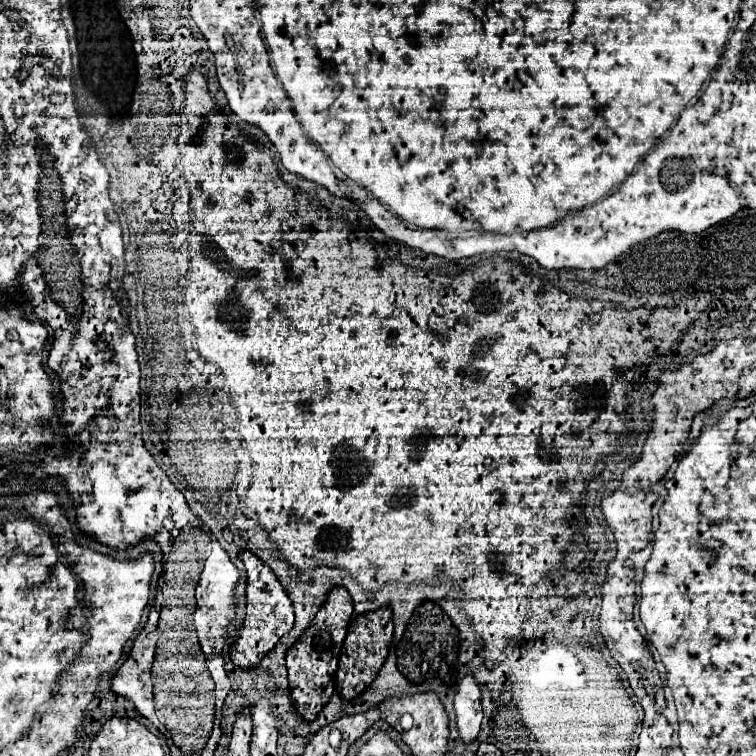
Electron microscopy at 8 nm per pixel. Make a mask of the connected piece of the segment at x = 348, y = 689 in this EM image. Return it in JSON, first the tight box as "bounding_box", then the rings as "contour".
{"bounding_box":[337,605,393,699],"contour":[[[387,605],[387,607],[381,607],[381,609],[369,611],[369,613],[355,615],[351,619],[349,629],[347,629],[347,637],[345,637],[343,647],[341,647],[339,669],[337,669],[337,687],[339,687],[339,691],[345,699],[353,699],[361,691],[365,691],[363,687],[367,687],[373,681],[373,677],[377,675],[377,671],[385,663],[389,643],[391,643],[391,637],[393,637],[391,615],[393,615],[393,611]]]}

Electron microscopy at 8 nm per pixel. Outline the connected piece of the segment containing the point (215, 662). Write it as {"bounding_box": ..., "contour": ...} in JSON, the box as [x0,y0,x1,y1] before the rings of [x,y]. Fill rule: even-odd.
{"bounding_box":[183,535,239,710],"contour":[[[211,535],[211,551],[209,551],[209,557],[205,559],[205,563],[203,563],[203,571],[201,571],[201,577],[199,577],[199,581],[195,585],[195,593],[193,593],[195,609],[185,619],[183,629],[193,631],[193,637],[201,639],[201,651],[205,651],[205,663],[209,663],[209,679],[213,681],[213,703],[216,701],[216,705],[221,705],[221,710],[227,693],[231,689],[231,683],[229,683],[227,673],[223,669],[225,663],[223,663],[221,651],[223,651],[223,645],[225,645],[225,629],[235,615],[233,613],[233,587],[235,587],[237,579],[239,579],[239,569],[231,563],[225,549]],[[207,571],[211,571],[209,573],[211,577],[205,577]]]}

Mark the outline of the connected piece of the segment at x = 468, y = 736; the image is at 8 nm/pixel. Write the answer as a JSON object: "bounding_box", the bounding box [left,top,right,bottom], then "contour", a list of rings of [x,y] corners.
{"bounding_box":[455,673,483,743],"contour":[[[467,673],[459,681],[459,689],[455,695],[455,715],[457,715],[457,729],[465,743],[477,739],[483,709],[481,709],[481,689],[479,683],[471,673]]]}

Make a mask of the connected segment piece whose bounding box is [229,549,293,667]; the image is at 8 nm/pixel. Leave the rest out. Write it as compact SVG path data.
M247 549L239 551L239 559L245 565L247 571L247 589L245 589L245 599L247 599L247 607L245 607L245 619L243 625L239 629L239 635L235 637L233 645L231 645L231 661L239 667L255 667L261 663L263 655L267 651L271 651L275 647L275 643L291 631L293 627L293 605L291 599L287 597L285 589L281 587L279 579L275 577L275 573L261 563L261 559L257 559L255 555L251 555Z

